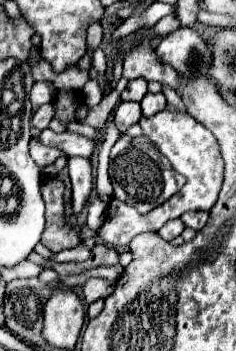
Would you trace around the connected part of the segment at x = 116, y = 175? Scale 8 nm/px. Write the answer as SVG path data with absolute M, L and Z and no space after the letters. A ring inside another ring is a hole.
M121 136L113 150L111 150L111 166L109 176L113 184L113 196L133 208L137 208L141 214L147 214L149 210L157 208L165 200L169 200L173 194L179 192L177 172L171 168L169 160L145 138L145 136Z

